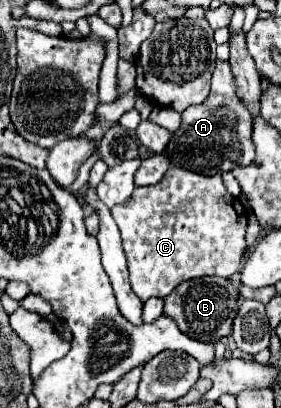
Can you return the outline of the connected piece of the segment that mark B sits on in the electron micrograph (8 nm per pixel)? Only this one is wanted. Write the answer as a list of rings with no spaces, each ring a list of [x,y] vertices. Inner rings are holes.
[[[200,277],[194,281],[186,281],[182,285],[178,285],[178,289],[174,289],[174,293],[170,293],[170,297],[164,297],[164,315],[172,317],[176,321],[176,325],[180,327],[182,333],[186,333],[188,337],[196,339],[196,341],[204,341],[204,343],[212,343],[218,339],[224,339],[230,329],[232,329],[232,321],[238,313],[238,291],[234,291],[234,287],[230,285],[228,279],[222,277]]]

